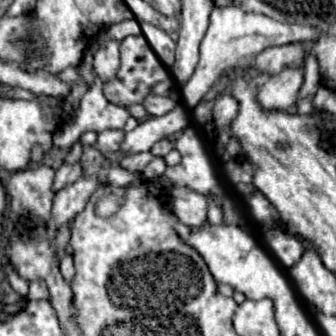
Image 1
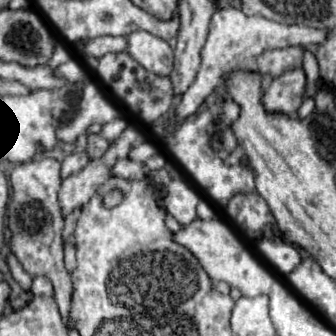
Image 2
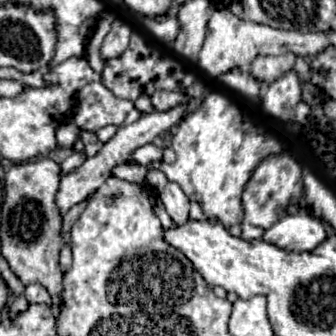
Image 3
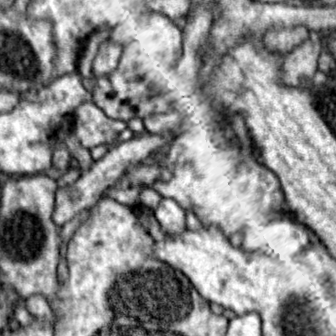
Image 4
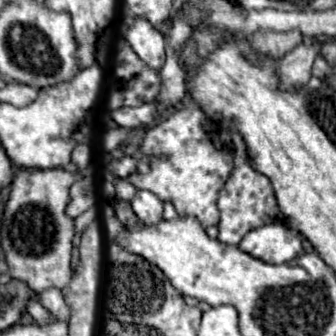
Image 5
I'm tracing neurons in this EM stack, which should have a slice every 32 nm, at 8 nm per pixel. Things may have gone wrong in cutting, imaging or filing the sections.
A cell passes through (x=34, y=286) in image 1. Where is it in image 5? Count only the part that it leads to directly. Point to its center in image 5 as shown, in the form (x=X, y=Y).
(x=52, y=300)

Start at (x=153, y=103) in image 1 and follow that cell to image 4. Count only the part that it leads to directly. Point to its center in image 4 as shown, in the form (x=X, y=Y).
(x=158, y=124)

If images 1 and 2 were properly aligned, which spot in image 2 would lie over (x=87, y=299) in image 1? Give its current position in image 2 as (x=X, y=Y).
(x=87, y=295)

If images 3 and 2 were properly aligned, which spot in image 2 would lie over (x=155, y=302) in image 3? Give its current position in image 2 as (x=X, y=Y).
(x=156, y=303)

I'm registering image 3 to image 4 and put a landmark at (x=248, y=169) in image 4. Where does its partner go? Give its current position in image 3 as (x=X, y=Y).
(x=270, y=158)

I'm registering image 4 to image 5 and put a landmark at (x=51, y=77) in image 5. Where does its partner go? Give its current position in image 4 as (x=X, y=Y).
(x=31, y=83)

